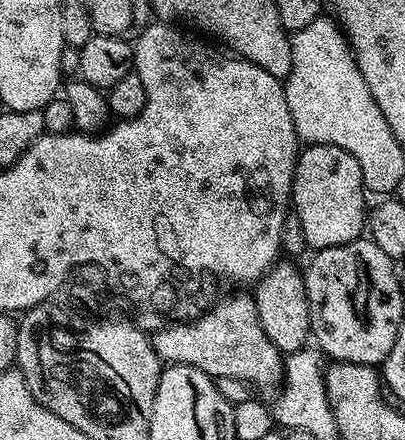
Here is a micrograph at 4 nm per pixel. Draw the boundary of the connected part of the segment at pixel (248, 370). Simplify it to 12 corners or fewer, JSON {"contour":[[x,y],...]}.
{"contour":[[252,295],[152,333],[162,362],[280,385]]}

